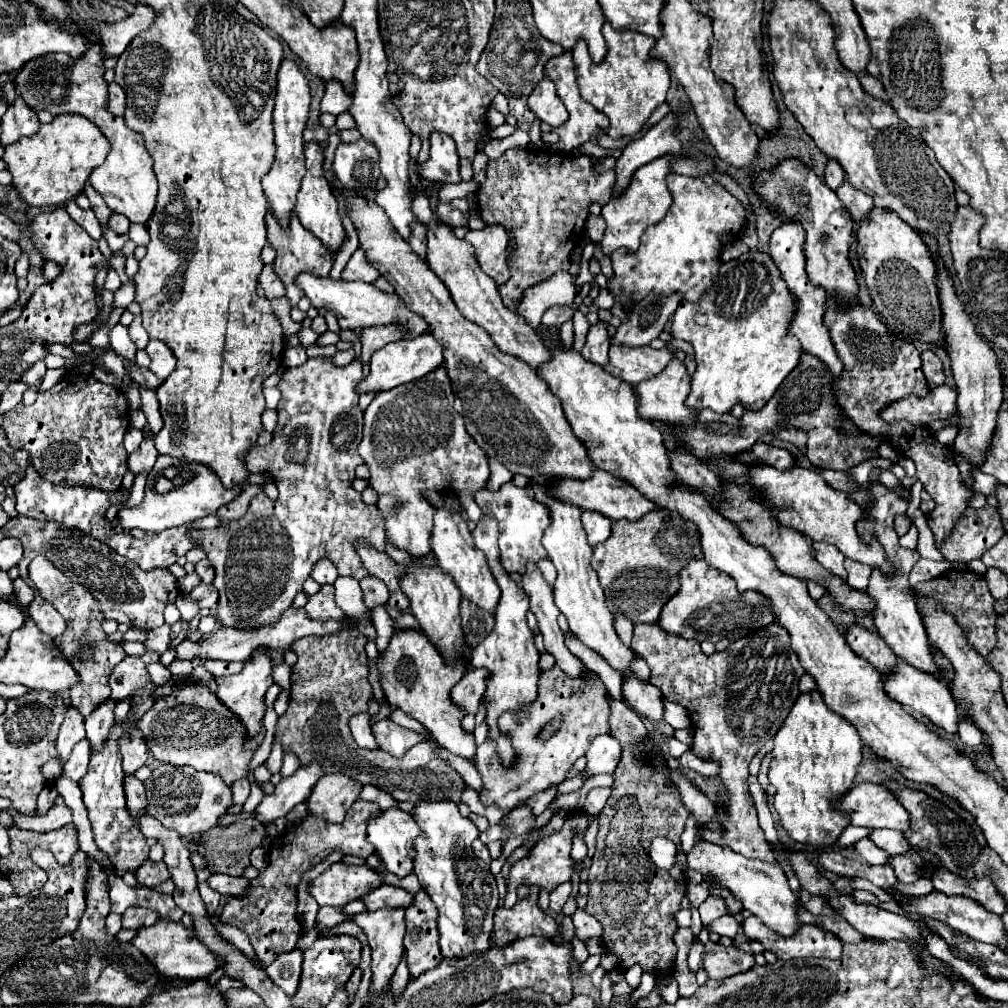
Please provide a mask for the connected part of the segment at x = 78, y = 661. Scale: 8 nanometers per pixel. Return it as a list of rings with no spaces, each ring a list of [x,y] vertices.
[[[47,556],[33,558],[33,562],[29,564],[29,578],[35,584],[35,590],[47,602],[51,602],[67,622],[65,632],[55,638],[55,646],[63,652],[63,656],[67,656],[67,660],[71,660],[71,666],[79,672],[79,684],[75,684],[75,688],[69,688],[71,704],[75,704],[75,708],[79,708],[83,716],[89,716],[99,704],[103,704],[103,700],[109,700],[109,676],[113,668],[125,658],[125,652],[103,632],[101,622],[105,620],[105,616],[103,612],[99,612],[95,596],[81,584],[71,582],[59,568],[49,564]]]

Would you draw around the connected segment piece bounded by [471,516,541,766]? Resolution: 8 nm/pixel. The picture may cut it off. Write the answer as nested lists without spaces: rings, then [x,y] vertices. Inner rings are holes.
[[[483,516],[477,528],[473,530],[475,546],[483,550],[487,564],[501,588],[501,598],[495,608],[495,626],[491,634],[473,648],[471,652],[471,666],[475,668],[487,668],[491,670],[491,676],[487,680],[487,692],[485,700],[489,702],[487,706],[487,724],[489,724],[489,740],[497,742],[497,752],[503,760],[505,766],[511,766],[515,752],[511,748],[511,738],[507,734],[501,734],[497,728],[497,718],[505,712],[521,712],[523,706],[529,706],[537,698],[537,680],[539,680],[539,652],[533,644],[533,632],[527,626],[527,610],[529,610],[529,600],[527,594],[517,586],[517,582],[505,572],[499,560],[499,548],[497,548],[497,524],[493,516]]]

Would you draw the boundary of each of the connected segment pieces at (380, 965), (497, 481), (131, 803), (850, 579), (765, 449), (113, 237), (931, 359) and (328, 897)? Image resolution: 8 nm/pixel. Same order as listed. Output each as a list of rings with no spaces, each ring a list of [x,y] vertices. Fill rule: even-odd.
[[[383,908],[377,912],[363,912],[355,916],[357,926],[363,928],[363,932],[367,934],[369,946],[371,946],[371,986],[369,992],[375,992],[375,996],[383,994],[389,986],[389,980],[395,974],[397,964],[401,962],[403,956],[403,936],[405,936],[405,910],[401,908]]]
[[[489,460],[489,470],[491,470],[491,476],[489,476],[489,482],[485,484],[485,490],[497,492],[503,484],[507,484],[513,478],[513,474],[507,468],[503,468],[499,460]]]
[[[125,776],[125,794],[127,794],[127,808],[129,808],[131,816],[147,814],[145,788],[135,776]]]
[[[845,560],[845,568],[847,568],[847,584],[851,588],[857,590],[865,590],[869,584],[869,576],[871,576],[871,568],[867,568],[861,562],[853,562],[853,560]]]
[[[755,444],[751,448],[751,452],[763,464],[769,464],[769,466],[779,468],[779,470],[789,470],[789,468],[795,466],[795,456],[785,448],[775,448],[775,446],[769,446],[769,444]]]
[[[103,228],[103,238],[107,240],[107,244],[109,244],[109,248],[111,248],[113,252],[121,250],[123,244],[129,240],[127,236],[119,236],[119,234],[115,234],[111,228]]]
[[[927,350],[921,354],[921,360],[923,360],[923,374],[927,378],[927,384],[929,386],[941,386],[945,382],[945,374],[943,374],[943,364],[937,358],[937,354]]]
[[[333,864],[313,880],[309,892],[319,906],[345,906],[379,884],[383,884],[381,874],[369,866]]]

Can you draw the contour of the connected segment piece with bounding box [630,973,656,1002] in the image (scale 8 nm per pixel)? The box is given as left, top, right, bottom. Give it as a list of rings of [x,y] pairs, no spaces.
[[[643,973],[641,983],[631,995],[631,1002],[637,1002],[643,996],[648,995],[656,984],[655,978],[650,973]]]

